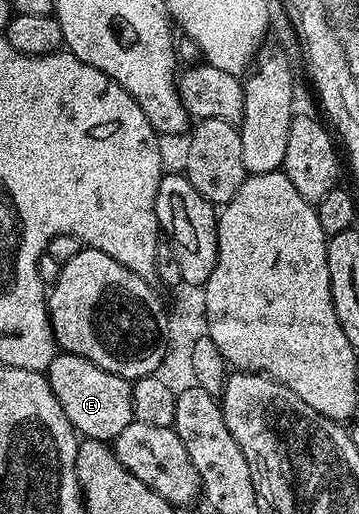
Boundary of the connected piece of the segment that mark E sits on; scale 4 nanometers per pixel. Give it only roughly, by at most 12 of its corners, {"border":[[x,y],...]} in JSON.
{"border":[[58,352],[44,373],[82,438],[134,421],[131,383]]}

